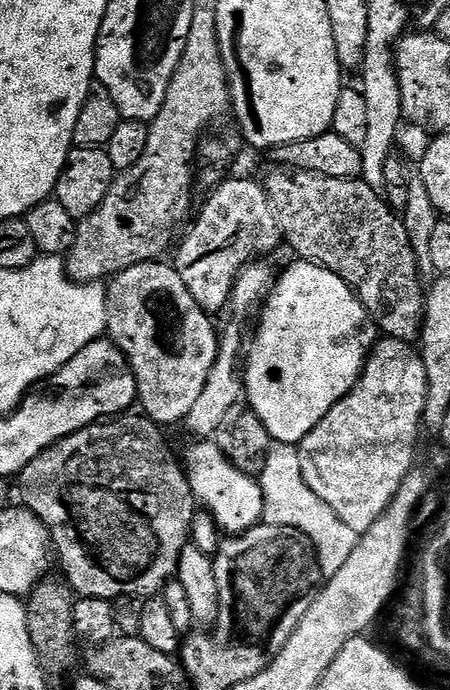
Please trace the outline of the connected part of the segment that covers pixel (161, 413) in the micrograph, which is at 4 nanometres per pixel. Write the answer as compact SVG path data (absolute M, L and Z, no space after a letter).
M168 262L139 264L122 270L111 277L107 285L106 314L108 315L107 335L112 343L119 346L127 358L136 379L136 394L143 415L168 428L170 424L183 423L190 414L194 402L206 390L206 380L210 378L210 370L214 370L216 355L220 349L218 328L212 325L213 317L190 298L190 290L186 290L186 282L176 273L175 267Z

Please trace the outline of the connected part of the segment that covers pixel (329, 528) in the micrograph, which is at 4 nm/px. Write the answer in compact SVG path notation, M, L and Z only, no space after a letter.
M273 443L270 454L266 458L266 466L259 474L260 489L264 495L263 523L273 524L279 528L293 528L302 530L310 542L316 547L316 558L320 562L320 568L325 577L331 578L346 566L346 560L350 554L354 554L354 546L358 539L358 533L350 530L310 486L302 478L302 462L300 461L300 450L294 444Z

